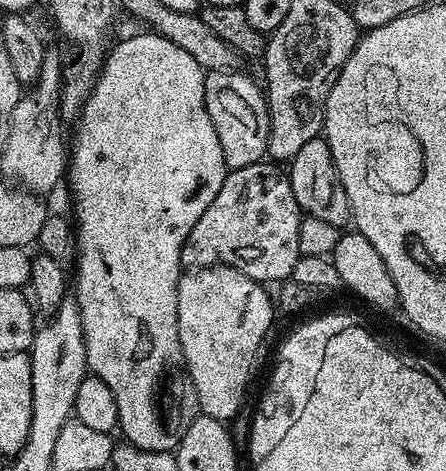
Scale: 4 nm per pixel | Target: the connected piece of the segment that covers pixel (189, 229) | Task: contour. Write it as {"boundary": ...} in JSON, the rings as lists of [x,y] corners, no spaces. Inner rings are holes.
{"boundary":[[[154,33],[120,38],[119,44],[106,52],[103,67],[95,82],[95,88],[83,106],[75,127],[75,140],[69,143],[69,166],[65,179],[71,182],[71,195],[75,198],[75,217],[73,216],[73,251],[75,255],[75,275],[73,271],[73,298],[79,307],[79,316],[85,337],[85,353],[90,374],[95,375],[105,385],[109,385],[113,397],[117,401],[118,430],[123,431],[122,438],[126,442],[137,445],[137,449],[146,451],[174,451],[178,447],[185,429],[200,414],[199,402],[193,389],[193,381],[185,374],[181,341],[177,329],[177,289],[181,274],[181,253],[189,233],[193,233],[193,225],[201,221],[201,213],[209,209],[213,197],[221,189],[229,168],[221,157],[221,141],[217,141],[217,129],[213,129],[213,121],[209,121],[209,113],[205,105],[205,89],[203,80],[205,68],[197,65],[185,49],[173,45],[165,37]]]}

